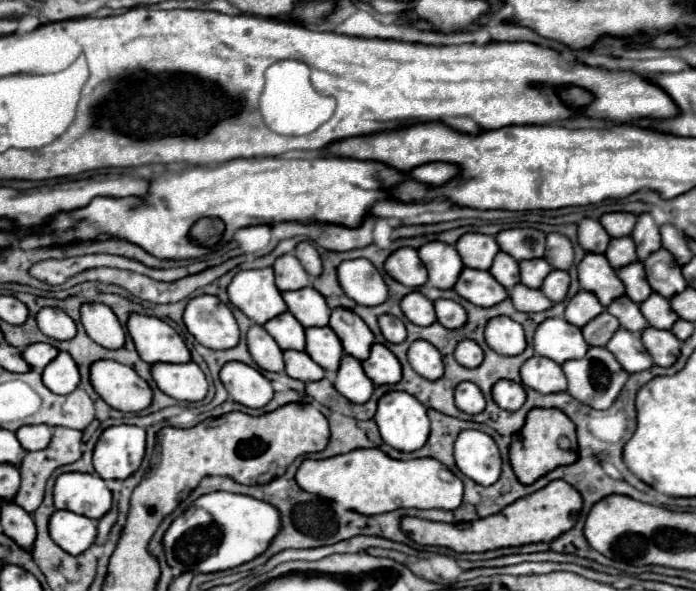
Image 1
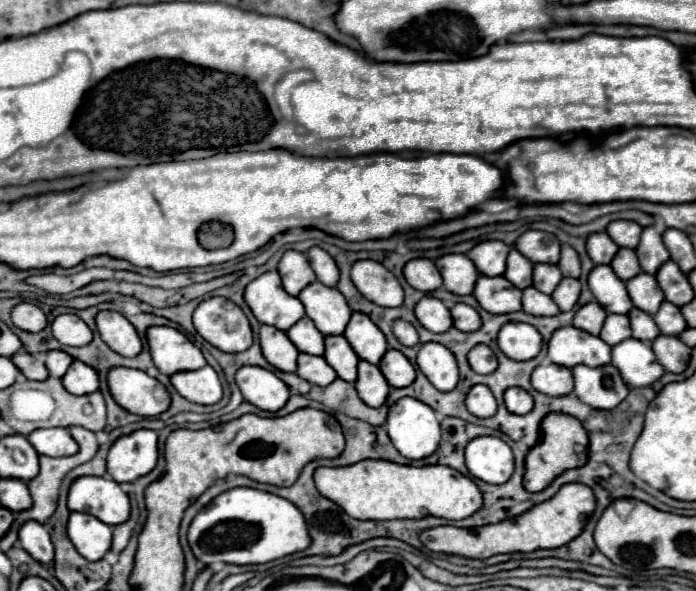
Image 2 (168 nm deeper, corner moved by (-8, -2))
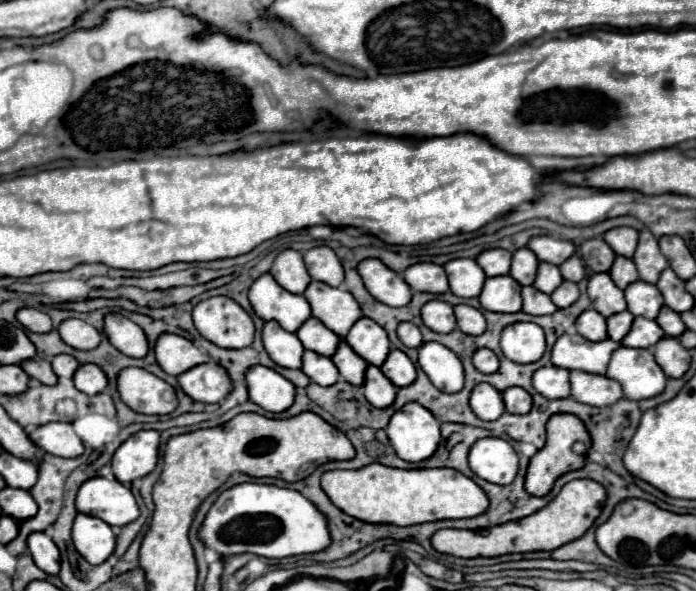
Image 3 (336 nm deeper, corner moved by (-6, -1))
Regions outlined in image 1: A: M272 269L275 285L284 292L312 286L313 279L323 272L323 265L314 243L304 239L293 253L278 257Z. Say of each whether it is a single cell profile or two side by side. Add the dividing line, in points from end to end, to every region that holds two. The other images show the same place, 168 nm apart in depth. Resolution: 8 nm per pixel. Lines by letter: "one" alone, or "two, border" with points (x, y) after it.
A: two, border (293, 252), (304, 270), (313, 278)

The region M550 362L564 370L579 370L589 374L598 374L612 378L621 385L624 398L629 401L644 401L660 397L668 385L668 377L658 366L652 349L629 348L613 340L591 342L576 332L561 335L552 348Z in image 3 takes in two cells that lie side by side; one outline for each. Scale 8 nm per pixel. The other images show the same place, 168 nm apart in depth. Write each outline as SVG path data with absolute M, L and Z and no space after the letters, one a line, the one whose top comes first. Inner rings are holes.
M570 332L556 340L550 362L564 370L605 375L613 352L620 347L621 343L610 339L591 342L576 332Z
M621 345L613 352L604 376L621 385L624 398L629 401L660 397L668 385L668 377L658 366L652 349Z

